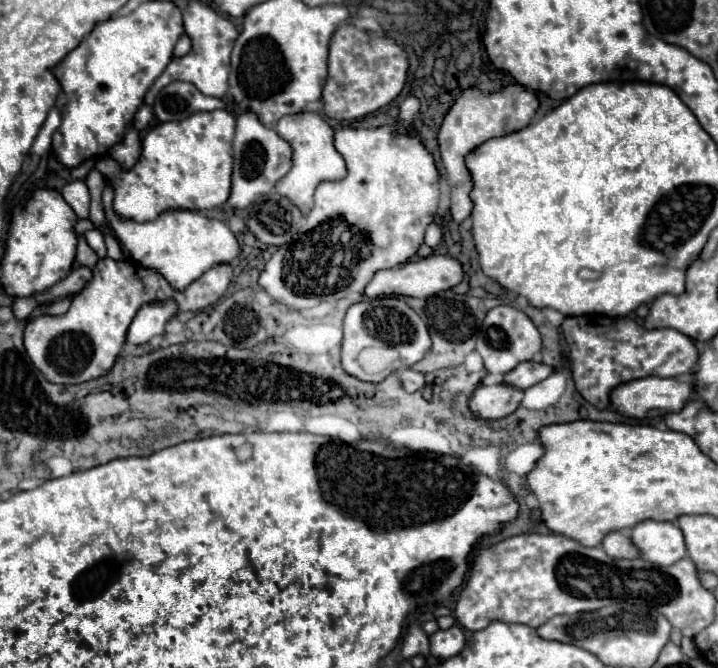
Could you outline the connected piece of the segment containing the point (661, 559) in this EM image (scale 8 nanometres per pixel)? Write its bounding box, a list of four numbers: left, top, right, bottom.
[630,520,686,566]

